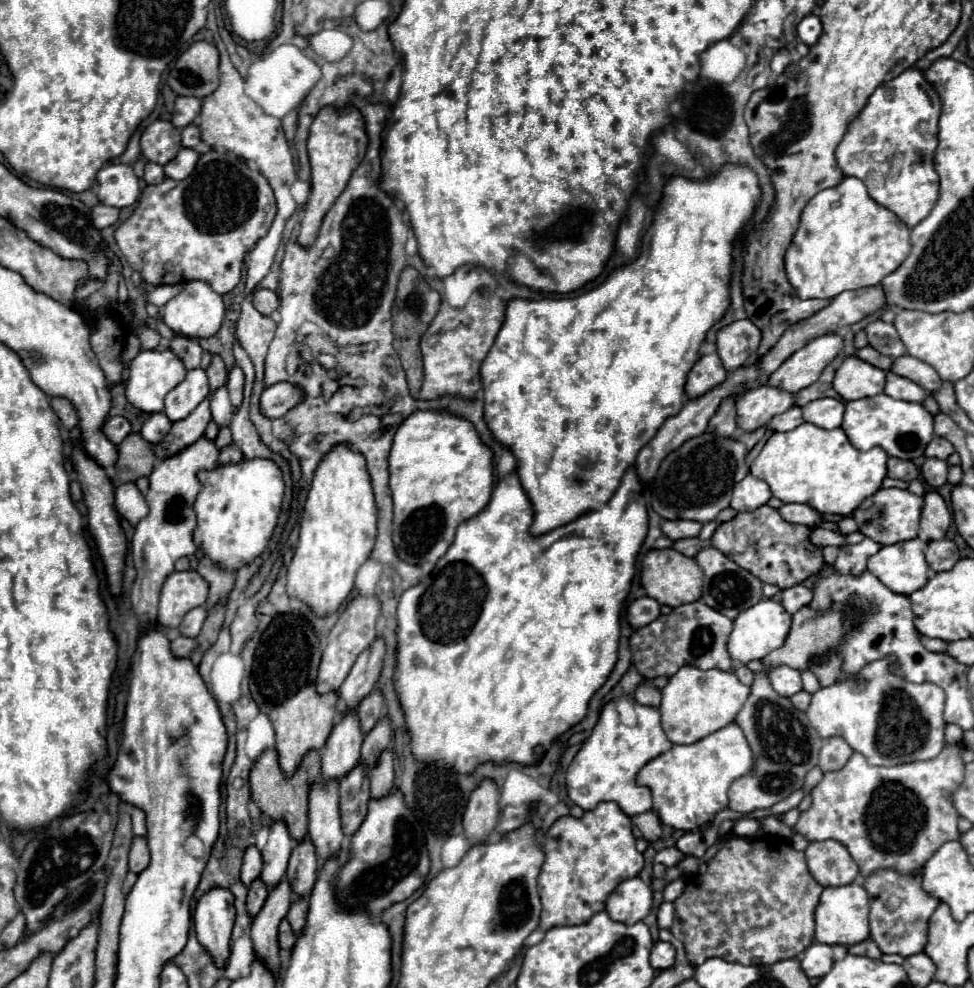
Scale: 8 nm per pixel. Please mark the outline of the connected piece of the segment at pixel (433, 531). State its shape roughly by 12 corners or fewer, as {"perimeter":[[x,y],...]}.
{"perimeter":[[415,412],[389,454],[393,542],[435,564],[485,510],[473,424]]}

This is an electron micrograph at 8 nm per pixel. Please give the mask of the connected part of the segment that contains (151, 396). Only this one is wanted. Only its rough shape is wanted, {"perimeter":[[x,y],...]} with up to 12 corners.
{"perimeter":[[143,350],[129,366],[127,400],[141,412],[163,410],[185,380],[171,352]]}

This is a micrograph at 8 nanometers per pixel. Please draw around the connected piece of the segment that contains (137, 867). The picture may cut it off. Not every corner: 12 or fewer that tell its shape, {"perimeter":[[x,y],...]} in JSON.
{"perimeter":[[135,838],[129,852],[129,870],[141,874],[149,866],[145,838]]}

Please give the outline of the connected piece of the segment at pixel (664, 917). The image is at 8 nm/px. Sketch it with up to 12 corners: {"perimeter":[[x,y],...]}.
{"perimeter":[[663,902],[657,912],[659,928],[671,928],[675,910],[671,902]]}

